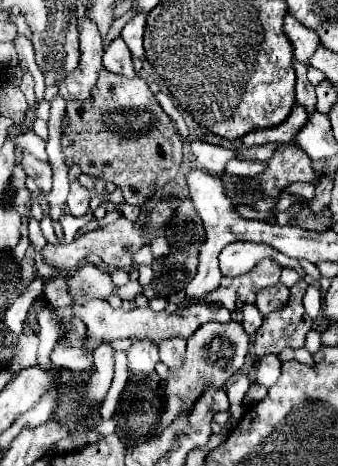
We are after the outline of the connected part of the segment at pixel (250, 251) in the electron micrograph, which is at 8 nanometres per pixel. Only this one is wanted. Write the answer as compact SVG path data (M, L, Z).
M237 241L237 243L227 245L219 255L219 265L221 265L223 275L237 277L237 275L243 275L243 273L251 271L263 259L271 259L279 265L291 265L291 267L299 269L299 263L289 259L281 251L277 251L269 245L251 243L251 241Z

